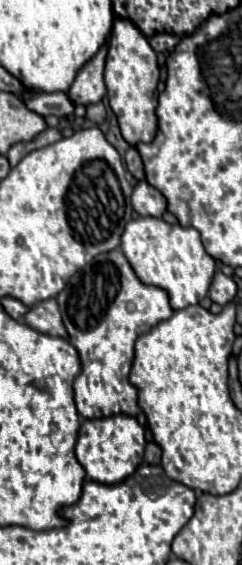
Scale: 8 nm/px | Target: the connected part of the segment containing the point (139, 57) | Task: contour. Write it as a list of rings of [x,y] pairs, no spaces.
[[[115,19],[113,33],[109,39],[109,53],[105,63],[107,73],[107,97],[113,113],[117,115],[121,135],[129,145],[137,145],[139,141],[153,141],[157,133],[157,83],[159,83],[159,65],[157,55],[151,49],[147,37],[129,21]]]

